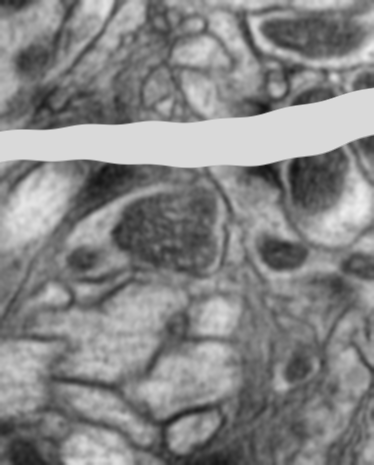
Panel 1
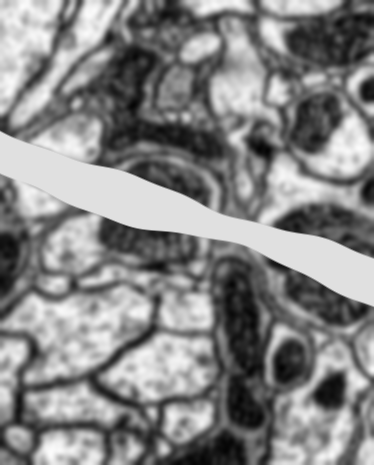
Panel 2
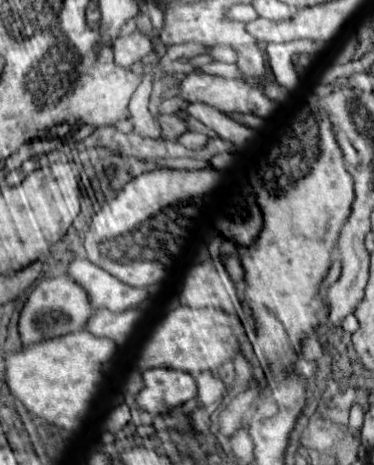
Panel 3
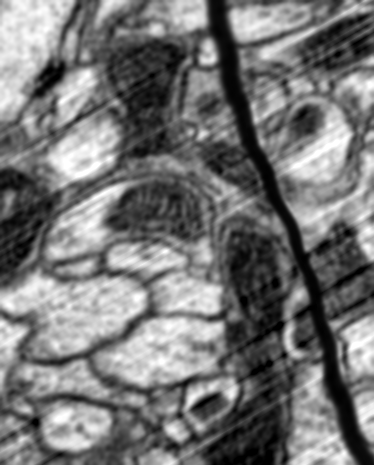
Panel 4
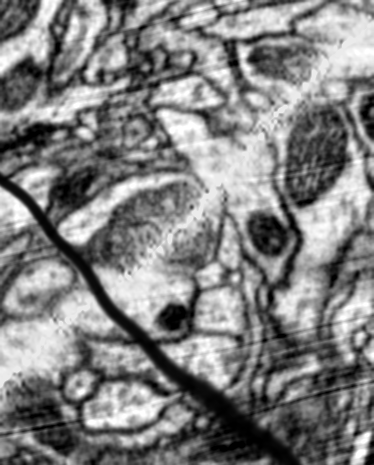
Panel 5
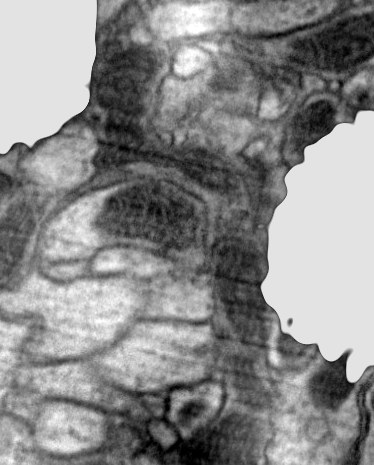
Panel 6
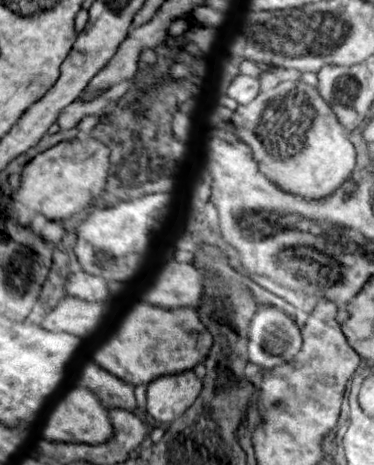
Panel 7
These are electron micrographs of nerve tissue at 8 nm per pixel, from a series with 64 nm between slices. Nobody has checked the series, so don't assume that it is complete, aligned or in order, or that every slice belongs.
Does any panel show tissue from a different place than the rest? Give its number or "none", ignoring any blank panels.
none

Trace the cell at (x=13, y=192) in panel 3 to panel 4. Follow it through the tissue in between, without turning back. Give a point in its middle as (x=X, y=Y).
(x=88, y=152)

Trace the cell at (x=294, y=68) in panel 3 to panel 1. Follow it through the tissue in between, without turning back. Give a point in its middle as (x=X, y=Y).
(x=337, y=43)

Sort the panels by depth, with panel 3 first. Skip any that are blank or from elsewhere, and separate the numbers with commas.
3, 5, 1, 7, 2, 6, 4

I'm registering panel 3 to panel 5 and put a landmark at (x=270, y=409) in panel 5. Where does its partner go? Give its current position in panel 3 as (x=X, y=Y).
(x=263, y=388)

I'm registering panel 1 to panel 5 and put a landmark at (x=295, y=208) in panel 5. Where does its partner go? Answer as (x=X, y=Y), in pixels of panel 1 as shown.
(x=299, y=227)

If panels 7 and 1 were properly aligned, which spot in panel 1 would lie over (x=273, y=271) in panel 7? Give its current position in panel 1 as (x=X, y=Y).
(x=296, y=295)

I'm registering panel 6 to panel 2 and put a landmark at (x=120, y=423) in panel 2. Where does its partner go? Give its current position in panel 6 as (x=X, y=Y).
(x=125, y=410)

